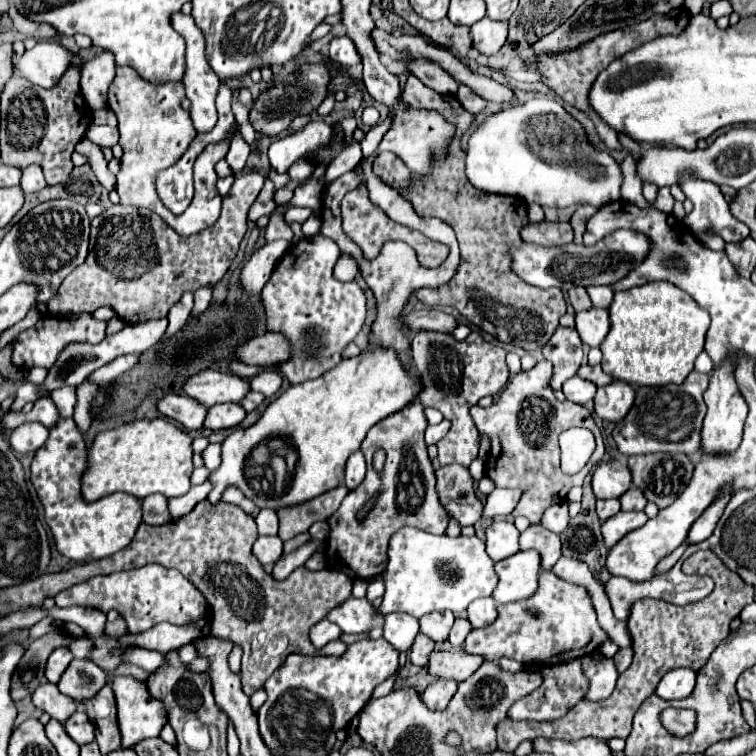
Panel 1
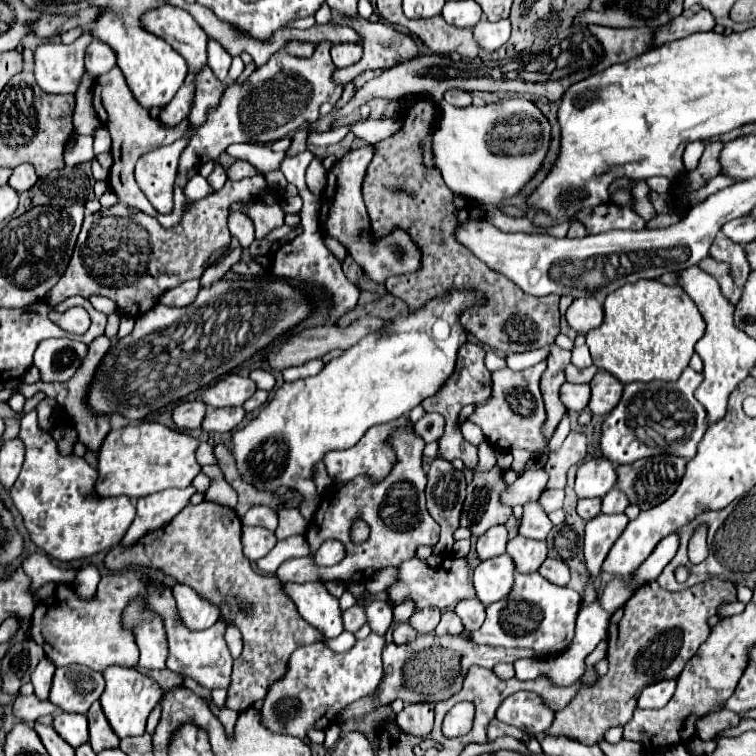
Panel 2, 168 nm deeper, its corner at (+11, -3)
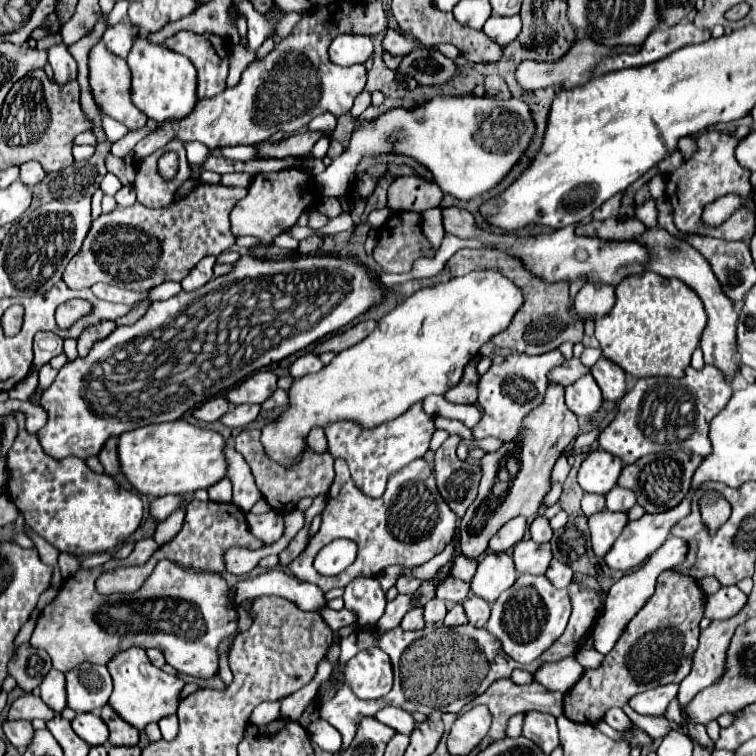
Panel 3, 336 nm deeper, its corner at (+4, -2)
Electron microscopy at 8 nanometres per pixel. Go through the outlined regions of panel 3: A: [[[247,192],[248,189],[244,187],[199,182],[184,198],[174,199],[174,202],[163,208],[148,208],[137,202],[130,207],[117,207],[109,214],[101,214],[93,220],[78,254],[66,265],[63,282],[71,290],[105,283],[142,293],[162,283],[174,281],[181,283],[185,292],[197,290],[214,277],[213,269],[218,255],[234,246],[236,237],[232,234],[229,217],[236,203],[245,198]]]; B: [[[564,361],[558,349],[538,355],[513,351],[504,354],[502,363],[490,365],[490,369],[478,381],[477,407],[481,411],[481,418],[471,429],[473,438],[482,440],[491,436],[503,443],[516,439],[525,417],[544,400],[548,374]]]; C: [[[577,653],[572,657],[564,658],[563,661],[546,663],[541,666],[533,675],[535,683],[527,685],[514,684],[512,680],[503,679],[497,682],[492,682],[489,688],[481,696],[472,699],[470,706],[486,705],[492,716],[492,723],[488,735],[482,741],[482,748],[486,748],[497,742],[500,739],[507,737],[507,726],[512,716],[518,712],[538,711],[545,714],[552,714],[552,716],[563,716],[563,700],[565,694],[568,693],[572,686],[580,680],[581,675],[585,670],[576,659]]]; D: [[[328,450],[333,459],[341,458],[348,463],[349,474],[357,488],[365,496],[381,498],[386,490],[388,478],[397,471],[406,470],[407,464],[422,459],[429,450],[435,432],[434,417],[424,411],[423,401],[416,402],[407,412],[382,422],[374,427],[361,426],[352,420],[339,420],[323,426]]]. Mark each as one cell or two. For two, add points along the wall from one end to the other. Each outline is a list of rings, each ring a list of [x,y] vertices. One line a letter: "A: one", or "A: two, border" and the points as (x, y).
A: two, border (217, 256), (213, 254), (205, 255), (181, 282)
B: one
C: two, border (535, 682), (550, 690), (558, 690), (564, 695)
D: one

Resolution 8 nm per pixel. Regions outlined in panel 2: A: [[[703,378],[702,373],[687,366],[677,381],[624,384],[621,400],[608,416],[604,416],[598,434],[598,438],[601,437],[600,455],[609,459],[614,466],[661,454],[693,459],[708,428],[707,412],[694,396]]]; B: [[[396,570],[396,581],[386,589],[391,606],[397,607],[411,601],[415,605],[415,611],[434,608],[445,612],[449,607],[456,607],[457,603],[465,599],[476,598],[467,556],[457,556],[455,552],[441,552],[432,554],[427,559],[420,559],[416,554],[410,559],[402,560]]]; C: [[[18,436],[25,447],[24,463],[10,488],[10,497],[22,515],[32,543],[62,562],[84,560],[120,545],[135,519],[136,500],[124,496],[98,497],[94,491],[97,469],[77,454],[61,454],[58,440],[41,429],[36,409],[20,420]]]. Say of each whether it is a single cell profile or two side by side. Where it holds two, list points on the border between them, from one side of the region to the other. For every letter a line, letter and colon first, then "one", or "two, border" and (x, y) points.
A: one
B: one
C: one

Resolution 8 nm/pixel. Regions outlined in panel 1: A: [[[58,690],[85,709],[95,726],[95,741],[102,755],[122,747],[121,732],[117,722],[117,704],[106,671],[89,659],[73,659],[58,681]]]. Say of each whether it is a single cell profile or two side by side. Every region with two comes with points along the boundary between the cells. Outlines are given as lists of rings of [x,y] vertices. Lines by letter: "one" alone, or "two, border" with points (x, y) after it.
A: two, border (109, 684), (106, 683), (93, 696), (87, 699), (81, 707)

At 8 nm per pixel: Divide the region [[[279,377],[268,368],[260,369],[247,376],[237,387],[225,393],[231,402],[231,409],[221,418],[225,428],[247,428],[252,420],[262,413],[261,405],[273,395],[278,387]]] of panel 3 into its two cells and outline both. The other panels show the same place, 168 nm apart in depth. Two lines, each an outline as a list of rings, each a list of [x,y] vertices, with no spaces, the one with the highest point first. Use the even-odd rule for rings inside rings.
[[[268,368],[260,369],[247,376],[237,387],[231,388],[224,395],[231,405],[262,405],[263,402],[271,398],[276,389],[279,389],[278,379],[279,377]]]
[[[259,404],[231,405],[230,411],[221,418],[221,423],[228,430],[245,429],[260,413],[262,413],[262,409]]]

